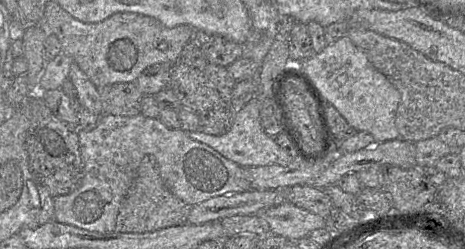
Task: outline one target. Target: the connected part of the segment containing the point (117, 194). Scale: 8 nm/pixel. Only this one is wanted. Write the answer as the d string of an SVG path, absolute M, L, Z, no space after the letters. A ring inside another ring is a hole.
M103 114L91 131L78 130L85 167L81 186L74 192L54 197L54 220L88 231L111 233L122 200L130 189L142 159L153 156L168 190L193 206L212 197L251 189L246 169L226 159L211 147L191 139L180 129L167 128L158 118Z

